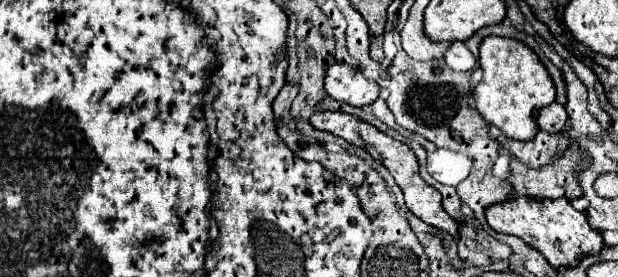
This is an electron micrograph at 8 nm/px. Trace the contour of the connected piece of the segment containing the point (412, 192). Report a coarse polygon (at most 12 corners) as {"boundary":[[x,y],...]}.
{"boundary":[[316,112],[310,124],[380,160],[406,206],[458,238],[442,194],[424,182],[416,154],[344,112]]}

